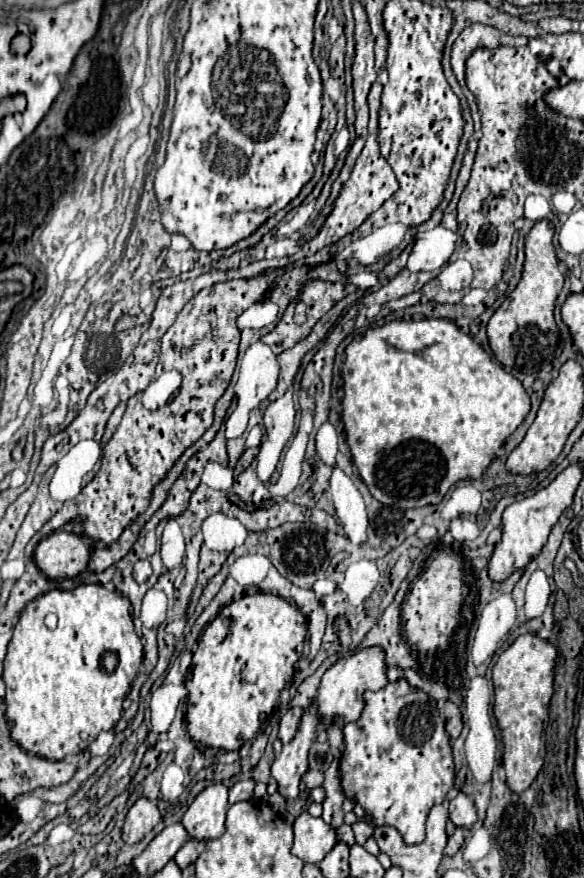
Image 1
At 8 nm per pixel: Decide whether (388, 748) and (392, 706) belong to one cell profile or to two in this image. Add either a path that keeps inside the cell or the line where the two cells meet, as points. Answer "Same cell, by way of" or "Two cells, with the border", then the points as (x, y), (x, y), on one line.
Same cell, by way of (389, 739)

